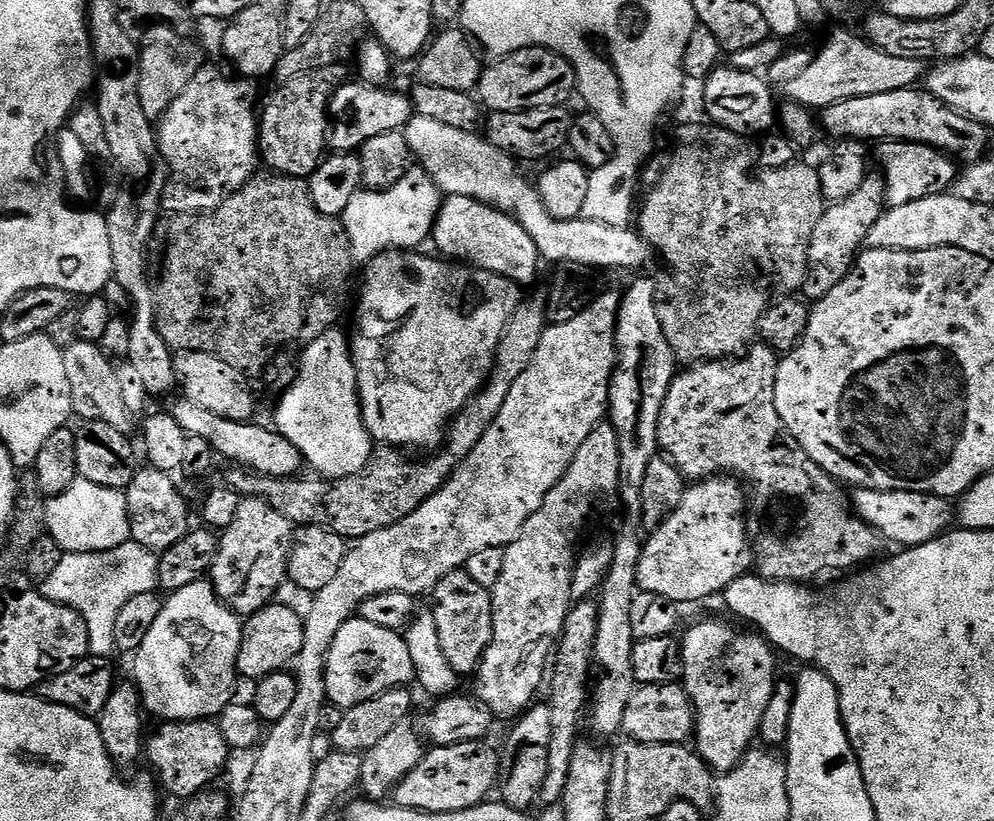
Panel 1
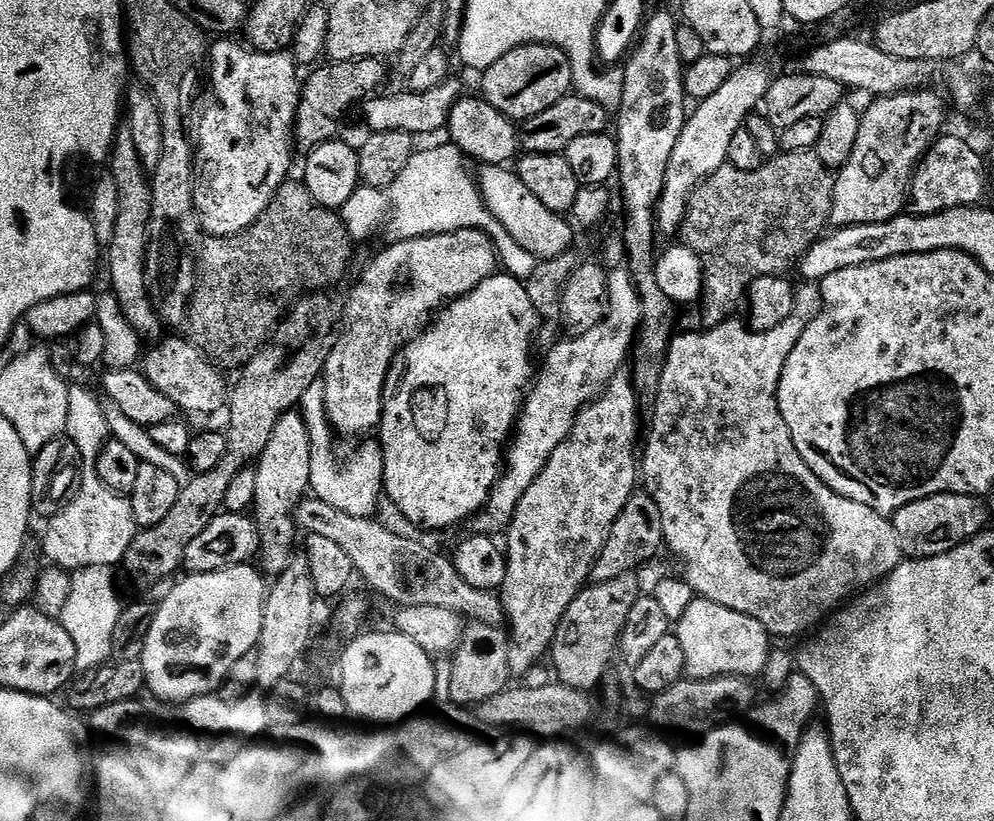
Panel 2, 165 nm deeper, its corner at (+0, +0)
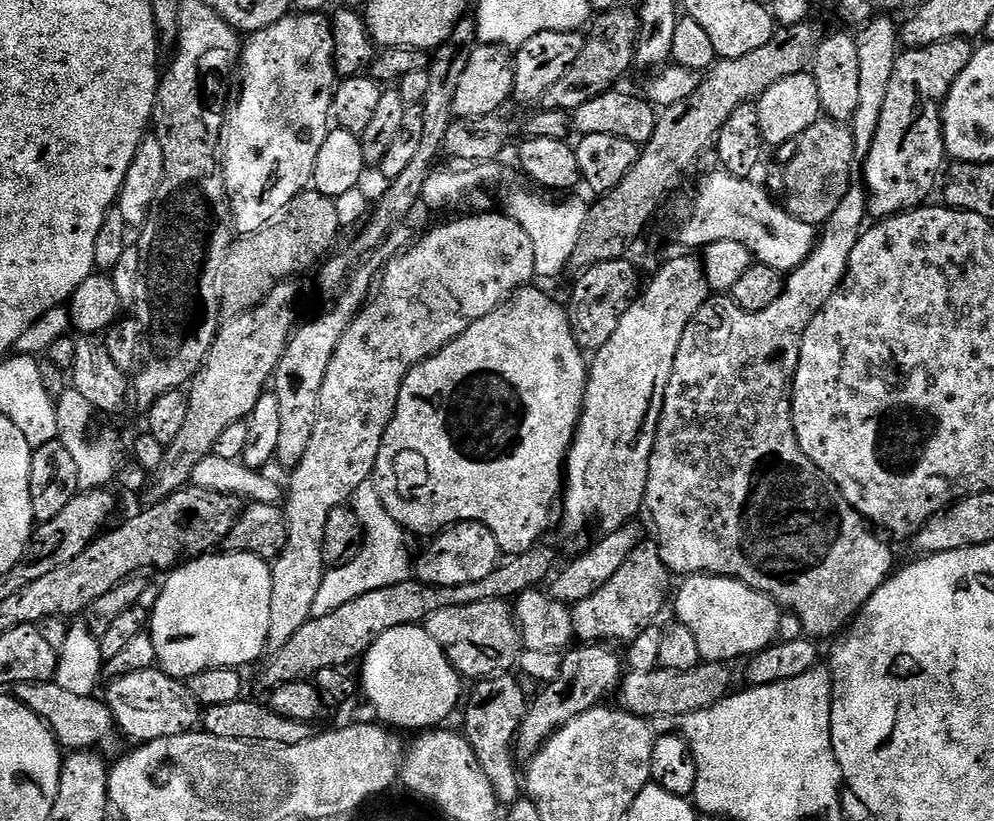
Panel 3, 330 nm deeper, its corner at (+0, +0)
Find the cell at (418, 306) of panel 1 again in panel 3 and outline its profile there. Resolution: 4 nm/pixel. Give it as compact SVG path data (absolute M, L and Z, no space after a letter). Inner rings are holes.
M536 287L517 288L504 303L490 314L486 314L486 318L474 322L474 326L470 326L461 336L454 338L442 350L438 350L421 364L413 366L406 374L396 399L392 421L388 424L386 434L380 443L370 484L375 488L382 506L386 506L390 518L394 518L394 522L398 522L401 528L409 533L432 534L461 522L481 524L494 536L494 542L500 547L501 553L517 556L537 547L539 540L536 539L547 530L548 514L554 500L554 489L556 491L559 489L562 467L571 444L571 433L575 429L579 408L583 403L586 356L578 346L578 342L574 342L574 334L568 322L565 305L561 301L559 304L558 301L551 300L542 289Z

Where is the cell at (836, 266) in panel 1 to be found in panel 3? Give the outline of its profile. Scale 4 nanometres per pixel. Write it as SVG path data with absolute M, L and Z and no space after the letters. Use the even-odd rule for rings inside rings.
M965 38L963 40L946 40L931 44L925 48L909 48L901 51L897 55L894 62L894 74L890 78L890 86L886 90L886 102L882 102L882 118L878 118L878 130L874 134L874 142L868 151L868 157L862 162L864 168L864 181L863 187L866 189L868 198L868 212L871 215L876 215L876 218L887 218L890 216L897 216L899 212L907 212L914 208L919 208L925 203L924 200L932 192L932 183L936 180L936 171L943 166L944 160L946 161L946 153L944 150L944 131L940 126L940 110L941 105L938 103L943 101L944 97L948 95L948 89L952 87L952 83L958 78L958 74L962 74L962 70L966 70L966 66L970 62L972 53L974 51L974 44L971 39Z

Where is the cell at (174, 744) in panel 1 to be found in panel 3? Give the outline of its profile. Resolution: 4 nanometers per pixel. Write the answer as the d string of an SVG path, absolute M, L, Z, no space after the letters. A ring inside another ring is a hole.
M54 682L46 684L17 684L14 688L14 696L29 711L33 712L40 721L48 725L52 737L61 749L73 752L99 749L99 744L104 744L112 735L117 735L116 719L112 717L103 699L95 695L83 696L82 694L70 694L62 690Z

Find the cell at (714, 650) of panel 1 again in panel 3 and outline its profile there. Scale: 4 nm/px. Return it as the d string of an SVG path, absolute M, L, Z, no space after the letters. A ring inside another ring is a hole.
M690 576L681 584L684 585L674 592L675 619L694 634L701 661L709 664L743 661L764 651L777 639L782 610L768 596L725 576Z

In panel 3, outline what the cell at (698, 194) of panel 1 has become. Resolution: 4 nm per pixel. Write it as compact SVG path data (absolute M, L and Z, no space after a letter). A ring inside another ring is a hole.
M821 118L795 141L794 151L783 165L785 182L782 204L794 218L807 224L822 226L838 210L838 202L848 193L852 180L852 164L856 160L856 147L851 127L839 120Z

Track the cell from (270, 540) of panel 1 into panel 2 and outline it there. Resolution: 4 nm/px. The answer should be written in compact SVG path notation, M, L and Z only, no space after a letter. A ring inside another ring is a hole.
M299 411L284 412L274 426L274 434L270 434L270 442L266 442L266 450L262 450L255 465L254 519L256 529L260 531L258 560L264 563L265 573L279 574L294 555L292 547L296 544L296 536L298 537L294 513L297 504L305 499L309 491L311 465L312 443L307 422Z

